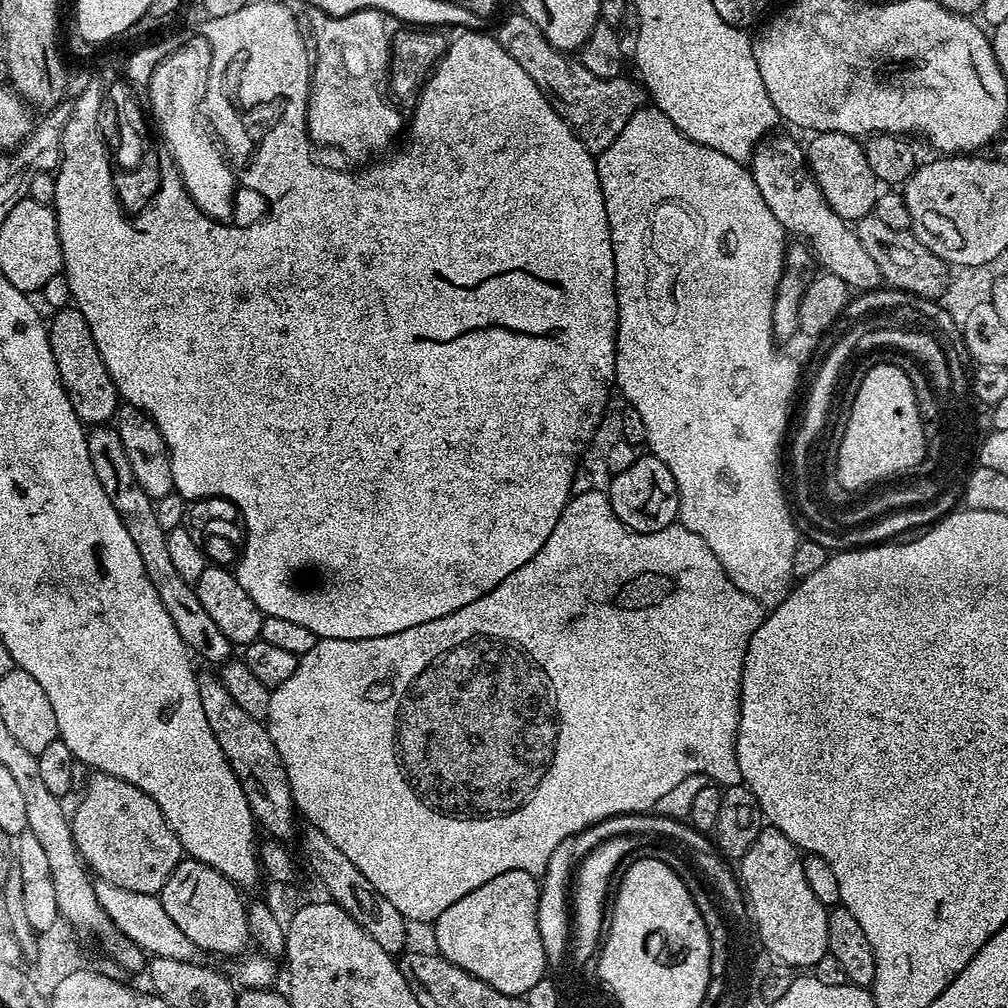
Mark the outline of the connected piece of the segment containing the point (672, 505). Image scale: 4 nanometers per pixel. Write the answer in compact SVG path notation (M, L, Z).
M651 454L637 455L626 470L611 477L612 485L606 488L614 514L633 532L661 532L666 526L677 523L680 514L680 495L674 474Z

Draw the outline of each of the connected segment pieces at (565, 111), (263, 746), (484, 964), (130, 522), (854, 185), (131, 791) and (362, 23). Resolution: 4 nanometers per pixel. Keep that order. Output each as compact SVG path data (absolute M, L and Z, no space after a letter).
M522 14L508 16L500 24L500 29L494 32L497 42L534 78L534 82L544 91L544 96L554 106L554 110L569 126L572 133L587 146L593 154L604 152L622 134L626 122L645 103L646 96L641 85L635 79L627 80L627 75L621 74L610 78L598 78L586 70L579 59L557 50L546 42L542 30L530 18Z
M201 671L197 675L198 690L202 698L202 710L206 710L206 718L210 722L210 730L214 730L214 738L218 738L218 746L222 746L222 754L230 762L246 800L250 802L252 815L269 832L269 837L280 842L288 839L296 832L298 809L292 797L292 787L286 778L286 770L282 766L282 758L278 758L278 750L274 750L274 742L270 738L264 720L256 720L234 698L230 698L230 690L220 680L215 671Z
M506 870L506 874L490 878L490 882L478 886L478 890L458 898L452 906L446 906L446 910L442 910L442 914L434 921L435 951L454 966L486 982L494 990L507 996L527 997L530 986L546 976L542 941L538 934L539 890L537 877L522 870Z
M98 424L89 427L86 432L90 462L94 466L94 474L98 474L98 482L102 482L102 490L106 490L106 498L114 502L114 510L122 518L134 546L138 546L138 555L142 558L142 566L146 570L146 578L150 578L150 586L158 590L158 598L162 598L162 606L166 606L166 614L170 614L178 634L182 634L182 642L197 657L210 660L223 666L233 659L234 645L232 641L218 630L218 625L210 614L206 614L202 602L198 602L195 587L184 580L170 559L170 546L168 545L168 532L165 525L155 518L156 505L154 501L138 486L134 472L130 470L130 460L126 458L126 450L122 450L122 438L118 438L115 427L108 424Z
M817 132L806 144L806 161L822 196L834 214L849 222L860 220L874 212L882 184L866 160L864 145L855 136L841 132Z
M96 770L91 775L84 797L76 804L76 813L70 816L72 841L80 851L81 861L94 872L96 868L99 879L109 880L122 890L159 894L181 862L180 839L150 794L106 772Z
M316 7L305 9L303 19L314 36L314 65L307 102L308 137L319 147L336 148L348 159L363 163L372 158L376 149L386 147L402 128L398 106L385 94L391 47L385 15L376 10L360 10L336 17Z

